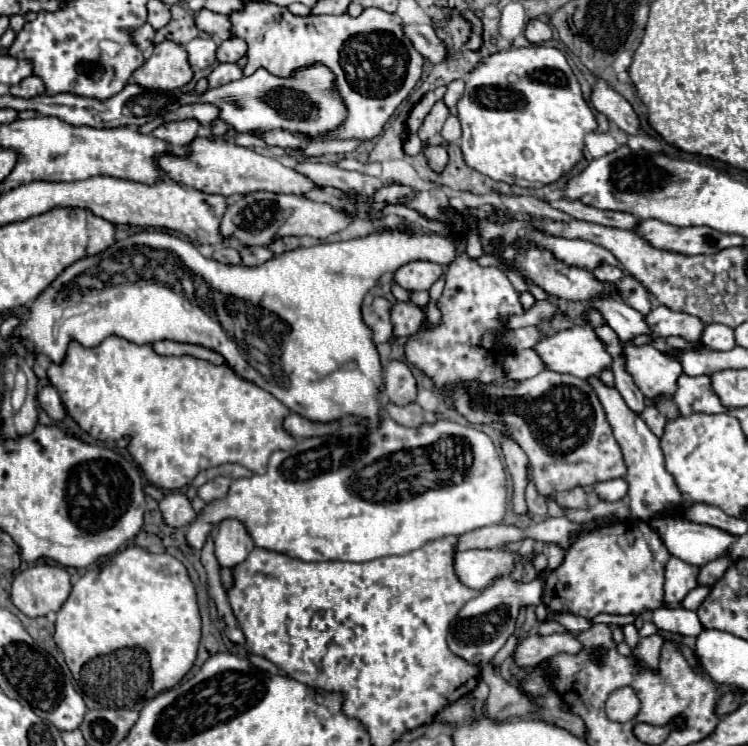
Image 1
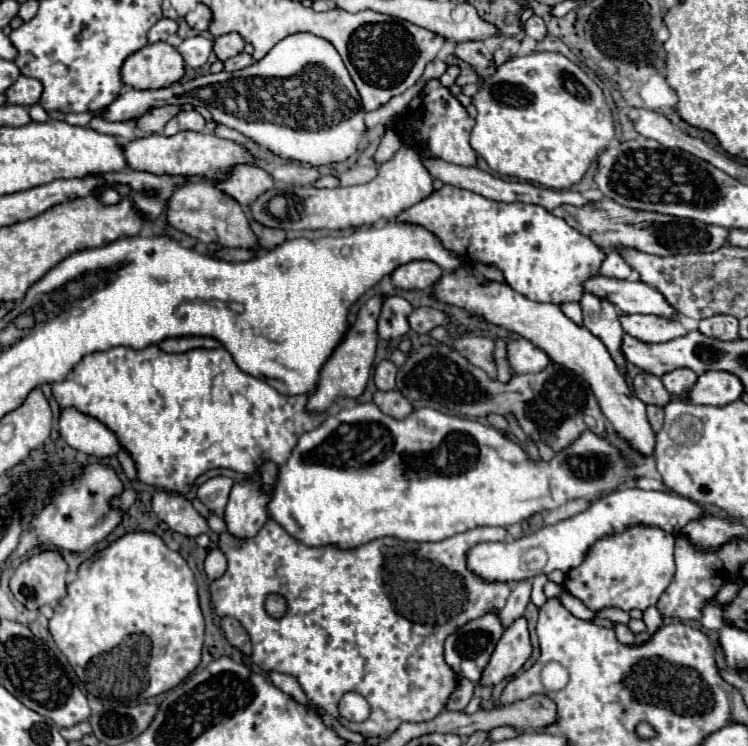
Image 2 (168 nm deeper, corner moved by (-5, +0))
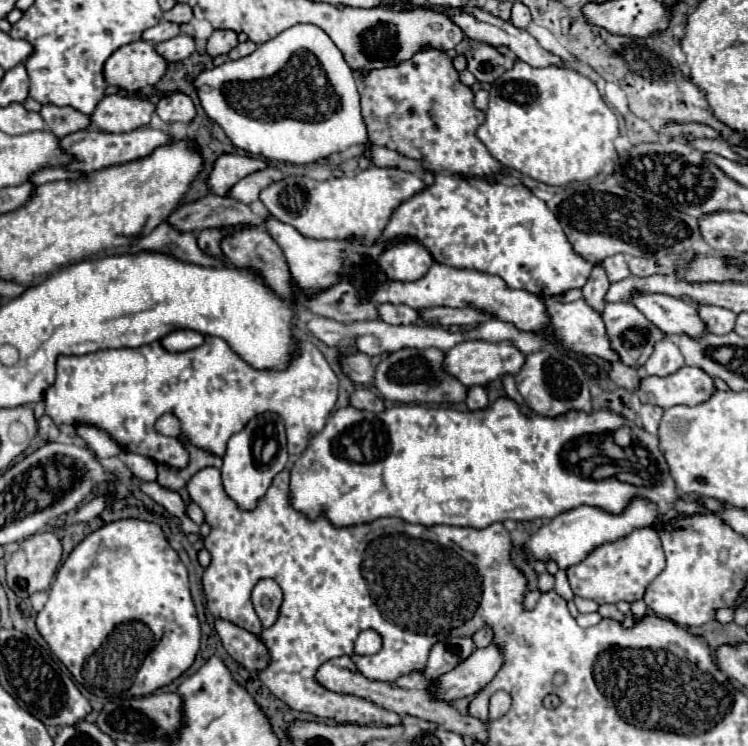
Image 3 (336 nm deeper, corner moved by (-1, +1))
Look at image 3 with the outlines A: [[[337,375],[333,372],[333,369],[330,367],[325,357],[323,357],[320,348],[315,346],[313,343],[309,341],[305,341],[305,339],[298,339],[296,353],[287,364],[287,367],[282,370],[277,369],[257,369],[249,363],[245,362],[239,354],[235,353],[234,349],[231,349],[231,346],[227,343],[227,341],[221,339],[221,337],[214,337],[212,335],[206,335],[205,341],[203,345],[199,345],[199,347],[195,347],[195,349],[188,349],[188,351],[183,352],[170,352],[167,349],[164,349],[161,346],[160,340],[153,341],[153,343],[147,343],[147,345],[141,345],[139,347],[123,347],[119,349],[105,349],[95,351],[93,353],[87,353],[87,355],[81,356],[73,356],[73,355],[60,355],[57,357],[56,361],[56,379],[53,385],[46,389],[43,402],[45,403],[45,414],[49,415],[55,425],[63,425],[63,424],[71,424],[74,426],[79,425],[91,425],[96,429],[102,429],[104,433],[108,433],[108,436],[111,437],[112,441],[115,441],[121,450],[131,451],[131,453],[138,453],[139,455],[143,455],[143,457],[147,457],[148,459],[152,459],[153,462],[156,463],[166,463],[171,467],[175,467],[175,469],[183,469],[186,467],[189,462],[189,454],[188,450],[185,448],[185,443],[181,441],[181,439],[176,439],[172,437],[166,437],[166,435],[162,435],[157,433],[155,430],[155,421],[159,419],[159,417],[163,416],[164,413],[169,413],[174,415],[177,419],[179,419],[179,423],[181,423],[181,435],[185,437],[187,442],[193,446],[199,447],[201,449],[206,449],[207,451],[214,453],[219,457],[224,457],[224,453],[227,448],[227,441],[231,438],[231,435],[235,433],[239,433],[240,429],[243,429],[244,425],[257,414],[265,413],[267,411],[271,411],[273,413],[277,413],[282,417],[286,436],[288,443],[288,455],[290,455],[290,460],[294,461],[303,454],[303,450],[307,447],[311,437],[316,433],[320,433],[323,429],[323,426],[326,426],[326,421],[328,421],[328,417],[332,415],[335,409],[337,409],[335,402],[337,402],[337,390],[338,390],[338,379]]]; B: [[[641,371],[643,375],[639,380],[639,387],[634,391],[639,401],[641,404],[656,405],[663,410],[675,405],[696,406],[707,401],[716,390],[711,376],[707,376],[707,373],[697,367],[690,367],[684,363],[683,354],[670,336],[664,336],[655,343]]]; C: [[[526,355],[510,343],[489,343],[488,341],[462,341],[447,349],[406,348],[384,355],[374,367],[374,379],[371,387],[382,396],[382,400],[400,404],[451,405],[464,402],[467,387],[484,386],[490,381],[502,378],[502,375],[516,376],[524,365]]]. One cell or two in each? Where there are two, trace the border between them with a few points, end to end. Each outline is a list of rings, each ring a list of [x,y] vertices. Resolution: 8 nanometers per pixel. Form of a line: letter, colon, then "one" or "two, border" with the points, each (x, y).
A: one
B: two, border (685, 365), (664, 376), (654, 374), (643, 375)
C: two, border (444, 351), (442, 368), (466, 387)

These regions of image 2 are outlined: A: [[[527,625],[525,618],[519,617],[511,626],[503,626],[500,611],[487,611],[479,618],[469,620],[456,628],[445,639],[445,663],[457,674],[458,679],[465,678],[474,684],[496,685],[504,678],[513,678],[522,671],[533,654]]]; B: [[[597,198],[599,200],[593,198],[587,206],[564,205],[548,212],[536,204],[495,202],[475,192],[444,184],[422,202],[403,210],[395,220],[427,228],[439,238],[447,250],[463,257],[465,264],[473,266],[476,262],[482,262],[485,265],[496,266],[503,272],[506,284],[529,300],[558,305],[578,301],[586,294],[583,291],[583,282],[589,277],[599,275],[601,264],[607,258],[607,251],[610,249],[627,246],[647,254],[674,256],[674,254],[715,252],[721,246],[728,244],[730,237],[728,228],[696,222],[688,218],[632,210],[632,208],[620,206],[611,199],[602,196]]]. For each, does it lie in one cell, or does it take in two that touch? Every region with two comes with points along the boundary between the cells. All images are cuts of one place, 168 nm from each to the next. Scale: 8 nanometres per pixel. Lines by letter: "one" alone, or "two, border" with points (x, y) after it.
A: two, border (506, 627), (490, 655), (489, 661), (482, 672), (480, 682)
B: two, border (551, 212), (562, 217), (572, 227), (585, 234), (606, 252)

